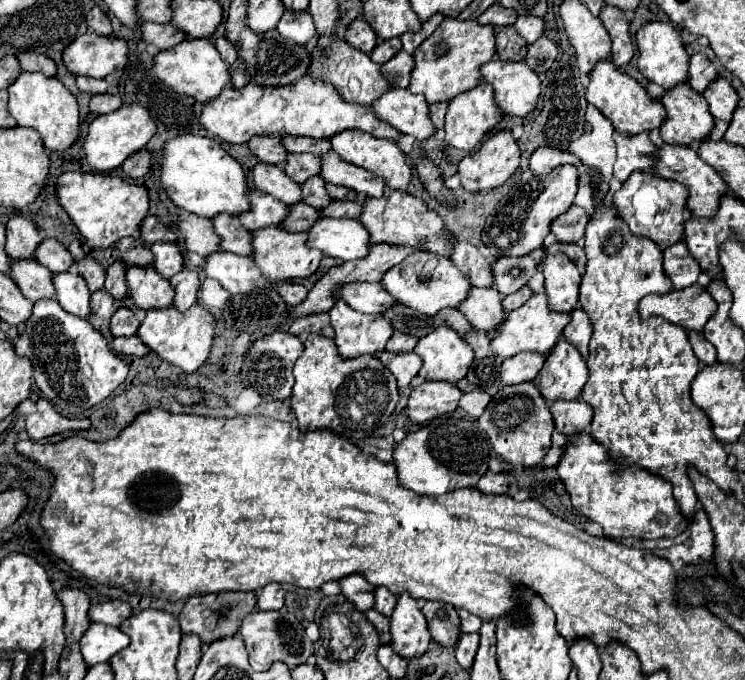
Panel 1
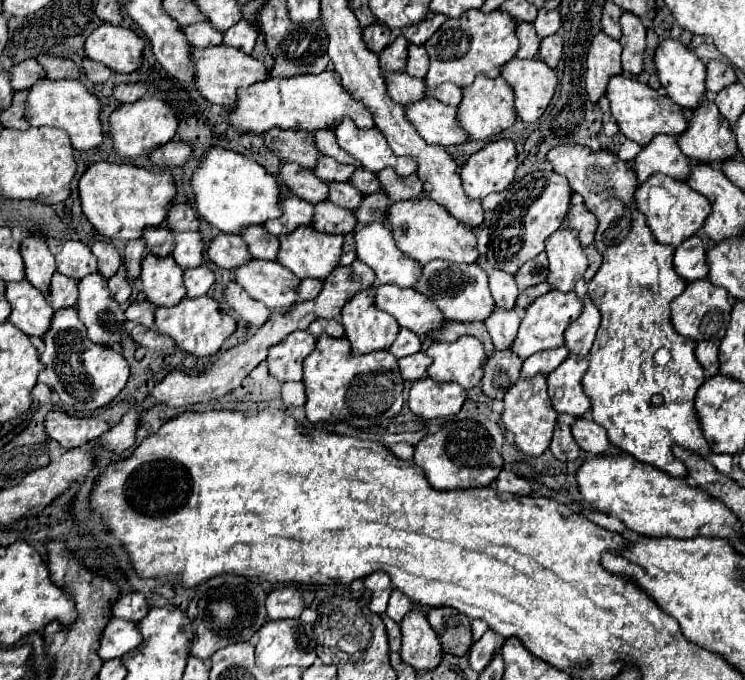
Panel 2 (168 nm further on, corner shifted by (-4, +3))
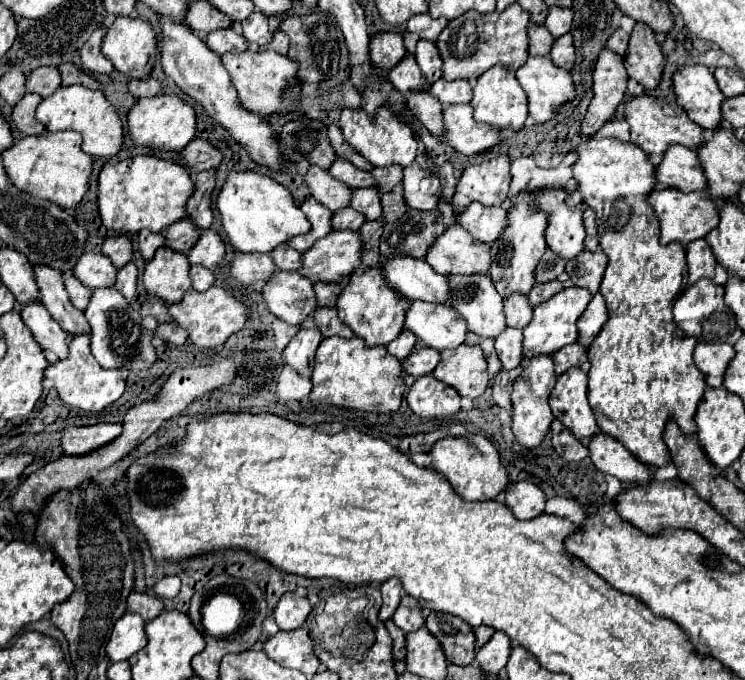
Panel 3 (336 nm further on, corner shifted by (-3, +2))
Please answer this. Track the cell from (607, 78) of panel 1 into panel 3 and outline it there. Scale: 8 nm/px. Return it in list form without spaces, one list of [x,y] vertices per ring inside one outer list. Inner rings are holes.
[[[642,94],[642,96],[632,96],[624,102],[624,118],[630,124],[630,142],[642,148],[644,152],[654,152],[654,154],[664,154],[668,144],[682,144],[688,148],[696,148],[704,142],[702,138],[702,128],[694,124],[688,114],[678,104],[668,104],[665,99],[655,98]]]

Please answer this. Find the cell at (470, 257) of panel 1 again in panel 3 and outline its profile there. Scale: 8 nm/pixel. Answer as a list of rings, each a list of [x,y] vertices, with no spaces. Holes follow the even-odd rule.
[[[514,292],[504,298],[504,314],[506,314],[508,326],[524,328],[532,318],[532,308],[528,306],[528,300],[524,294]]]

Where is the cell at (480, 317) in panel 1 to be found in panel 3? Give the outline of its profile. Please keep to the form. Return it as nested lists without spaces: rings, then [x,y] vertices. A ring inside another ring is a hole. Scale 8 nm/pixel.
[[[506,326],[496,336],[496,352],[506,370],[516,368],[522,362],[522,330]]]

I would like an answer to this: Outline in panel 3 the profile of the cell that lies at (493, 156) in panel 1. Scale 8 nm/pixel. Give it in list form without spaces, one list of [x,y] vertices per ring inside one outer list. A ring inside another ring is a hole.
[[[498,154],[492,160],[464,168],[454,194],[454,206],[464,208],[474,200],[484,206],[502,206],[508,198],[508,186],[510,158],[508,154]]]

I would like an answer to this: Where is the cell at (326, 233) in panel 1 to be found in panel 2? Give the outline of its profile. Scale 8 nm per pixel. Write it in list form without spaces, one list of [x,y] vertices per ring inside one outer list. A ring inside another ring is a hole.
[[[371,223],[371,225],[357,227],[355,245],[357,245],[357,257],[375,271],[379,285],[397,285],[401,289],[417,287],[417,281],[421,279],[421,263],[413,261],[411,257],[405,257],[405,253],[397,249],[397,243],[393,241],[393,233],[383,223]]]

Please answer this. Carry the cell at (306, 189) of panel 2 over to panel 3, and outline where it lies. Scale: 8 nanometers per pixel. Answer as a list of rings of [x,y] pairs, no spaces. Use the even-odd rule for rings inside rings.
[[[310,166],[310,170],[304,174],[304,182],[308,184],[312,198],[316,198],[328,210],[338,210],[348,206],[348,194],[352,190],[346,184],[334,180],[328,174],[328,170]]]

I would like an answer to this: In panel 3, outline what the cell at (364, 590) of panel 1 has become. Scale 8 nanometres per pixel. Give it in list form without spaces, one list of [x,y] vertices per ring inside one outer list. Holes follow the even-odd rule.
[[[390,578],[386,582],[382,582],[380,586],[382,590],[382,608],[378,612],[378,618],[384,622],[388,618],[392,618],[396,606],[400,604],[400,598],[402,598],[402,586],[400,586],[400,580],[398,578]]]

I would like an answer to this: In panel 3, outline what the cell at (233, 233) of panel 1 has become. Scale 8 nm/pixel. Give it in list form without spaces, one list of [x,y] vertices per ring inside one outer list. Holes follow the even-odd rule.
[[[280,244],[270,252],[272,262],[280,268],[280,270],[298,270],[300,268],[300,252],[296,252],[294,248],[290,248],[288,244]]]

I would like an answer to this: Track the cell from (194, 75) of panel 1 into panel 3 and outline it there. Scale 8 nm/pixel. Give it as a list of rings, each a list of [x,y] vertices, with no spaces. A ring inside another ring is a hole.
[[[246,50],[240,54],[232,54],[232,52],[224,54],[222,64],[232,78],[232,84],[238,92],[240,106],[244,106],[244,110],[248,110],[252,114],[260,114],[260,116],[270,116],[276,112],[284,114],[290,110],[290,104],[280,100],[280,92],[282,92],[282,88],[286,88],[298,80],[296,78],[296,70],[298,70],[296,62],[288,60],[286,56],[276,54],[272,50],[264,50],[264,52]]]

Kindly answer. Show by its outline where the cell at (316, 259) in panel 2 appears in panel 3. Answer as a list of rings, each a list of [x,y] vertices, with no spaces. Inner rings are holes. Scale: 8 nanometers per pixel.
[[[340,230],[340,232],[330,232],[324,238],[320,238],[312,250],[302,252],[302,268],[300,274],[310,278],[312,282],[342,282],[348,278],[354,268],[360,266],[360,236],[358,232],[352,230]]]

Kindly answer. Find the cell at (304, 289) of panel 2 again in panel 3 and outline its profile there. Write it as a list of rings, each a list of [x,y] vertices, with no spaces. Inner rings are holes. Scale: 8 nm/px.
[[[314,282],[314,294],[318,306],[334,306],[338,296],[340,296],[340,286],[338,284],[328,284],[328,282]]]

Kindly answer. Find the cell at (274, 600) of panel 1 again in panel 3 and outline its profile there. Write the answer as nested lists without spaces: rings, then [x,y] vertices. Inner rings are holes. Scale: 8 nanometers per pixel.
[[[286,592],[274,608],[274,618],[276,618],[276,624],[280,626],[280,630],[296,630],[306,622],[310,610],[312,610],[312,606],[310,606],[308,598],[298,596],[294,592]]]

